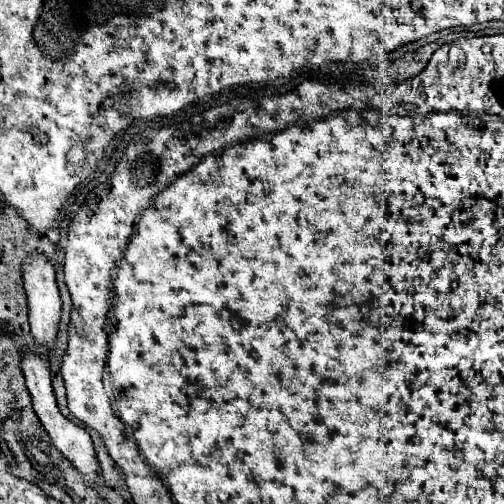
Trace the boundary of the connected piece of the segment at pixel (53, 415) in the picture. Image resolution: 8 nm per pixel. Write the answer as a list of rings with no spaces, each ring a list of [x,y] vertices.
[[[26,354],[24,360],[22,360],[22,372],[26,376],[26,386],[28,386],[28,392],[30,392],[32,402],[34,402],[34,412],[40,418],[40,422],[42,422],[44,430],[48,432],[48,436],[52,438],[52,444],[72,462],[72,466],[84,476],[84,480],[92,488],[98,488],[102,484],[102,480],[100,480],[100,472],[98,472],[100,466],[98,466],[98,458],[96,458],[96,452],[94,452],[94,446],[92,446],[92,438],[90,438],[90,434],[82,426],[70,422],[68,418],[64,418],[60,414],[56,398],[54,398],[52,382],[50,382],[50,368],[48,368],[48,364],[38,354]]]

